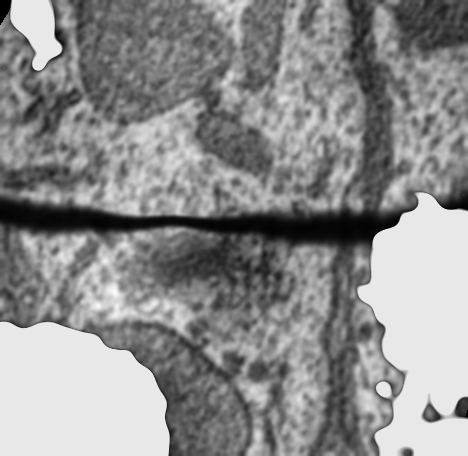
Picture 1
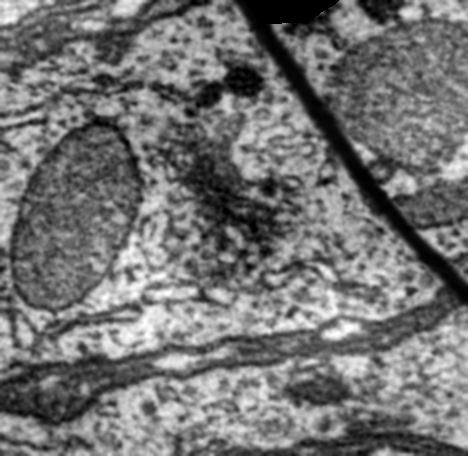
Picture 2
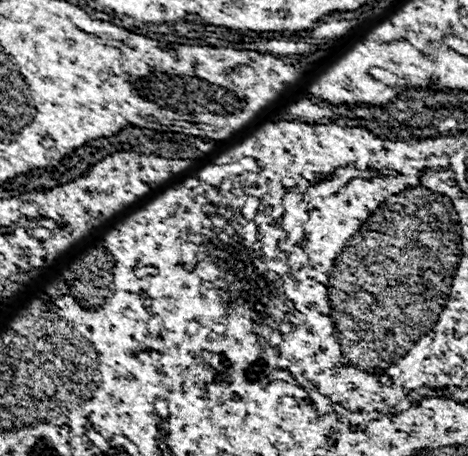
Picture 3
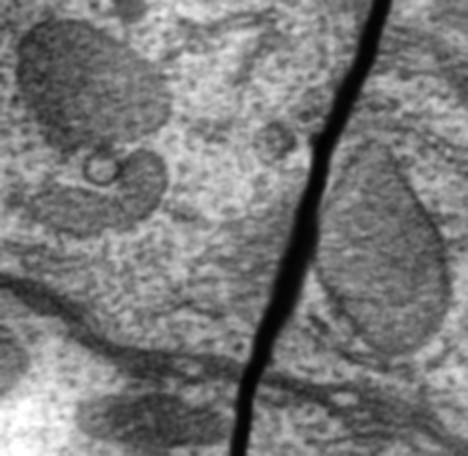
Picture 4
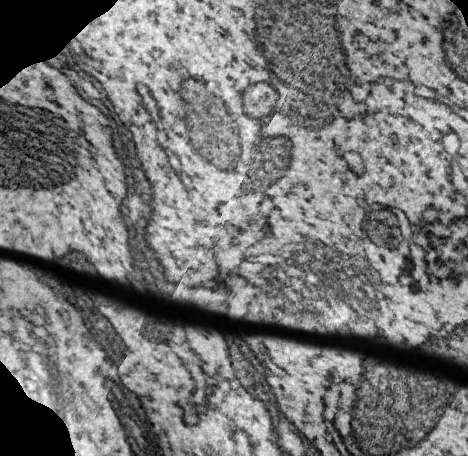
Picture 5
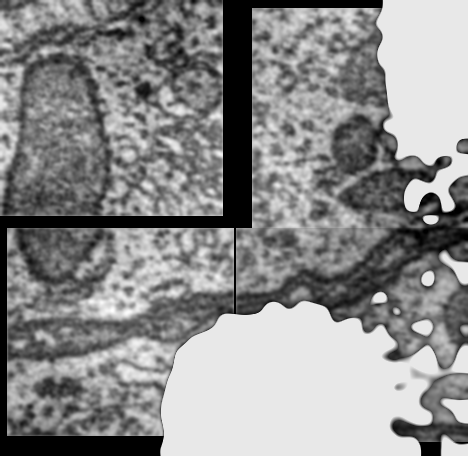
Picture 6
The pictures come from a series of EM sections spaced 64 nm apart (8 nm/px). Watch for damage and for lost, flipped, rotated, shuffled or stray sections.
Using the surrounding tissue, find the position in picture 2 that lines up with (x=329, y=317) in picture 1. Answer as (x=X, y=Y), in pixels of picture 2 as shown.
(x=188, y=349)

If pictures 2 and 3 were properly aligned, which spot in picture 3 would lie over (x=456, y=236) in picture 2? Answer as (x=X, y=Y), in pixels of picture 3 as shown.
(x=17, y=252)

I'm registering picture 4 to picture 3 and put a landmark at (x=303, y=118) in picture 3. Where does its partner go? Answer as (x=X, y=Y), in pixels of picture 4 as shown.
(x=272, y=385)

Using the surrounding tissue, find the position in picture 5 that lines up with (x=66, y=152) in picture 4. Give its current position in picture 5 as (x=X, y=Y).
(x=245, y=64)

